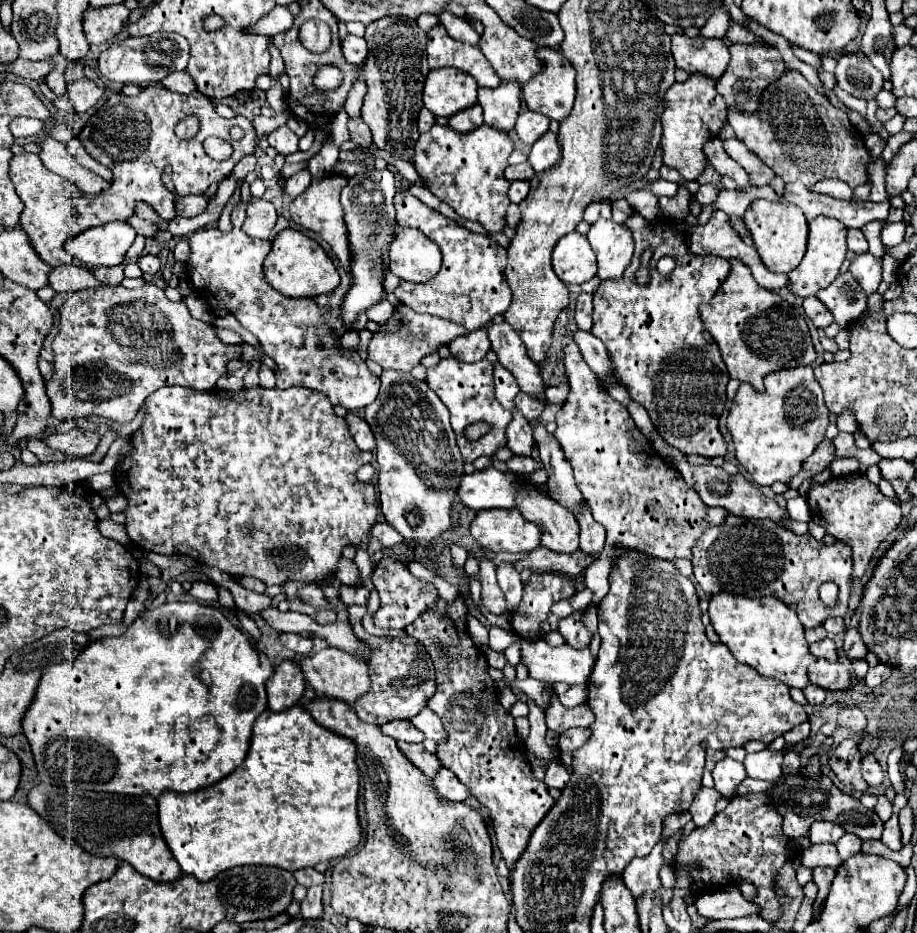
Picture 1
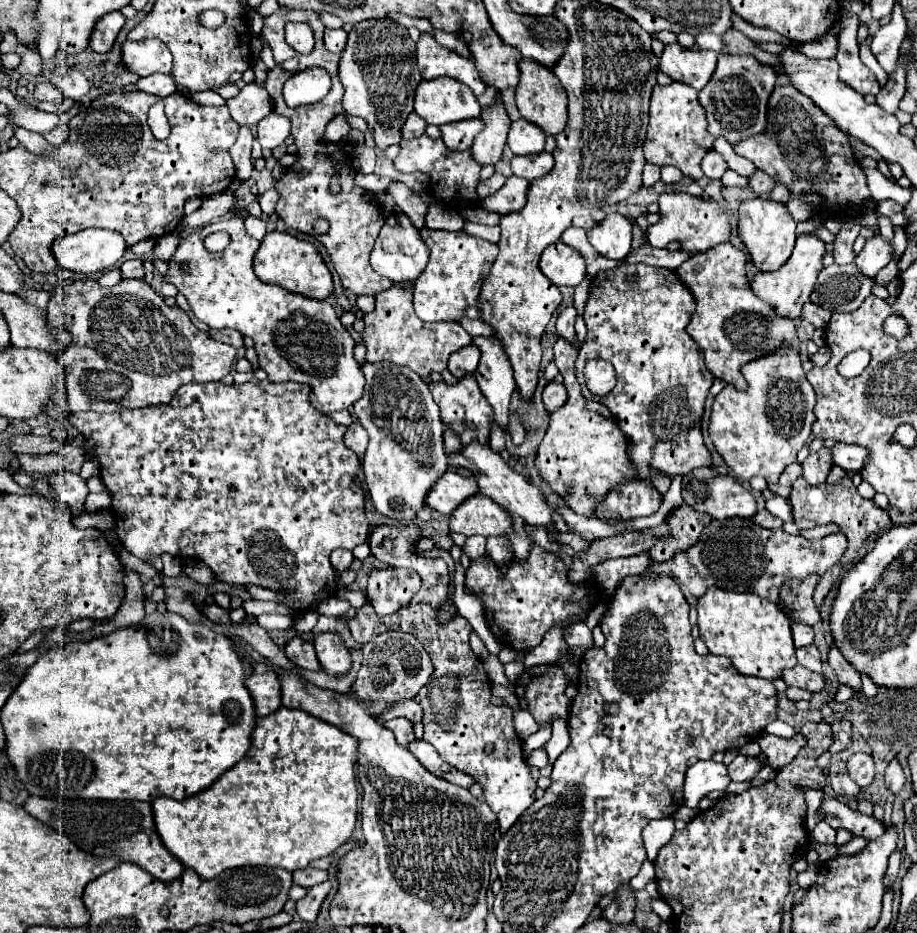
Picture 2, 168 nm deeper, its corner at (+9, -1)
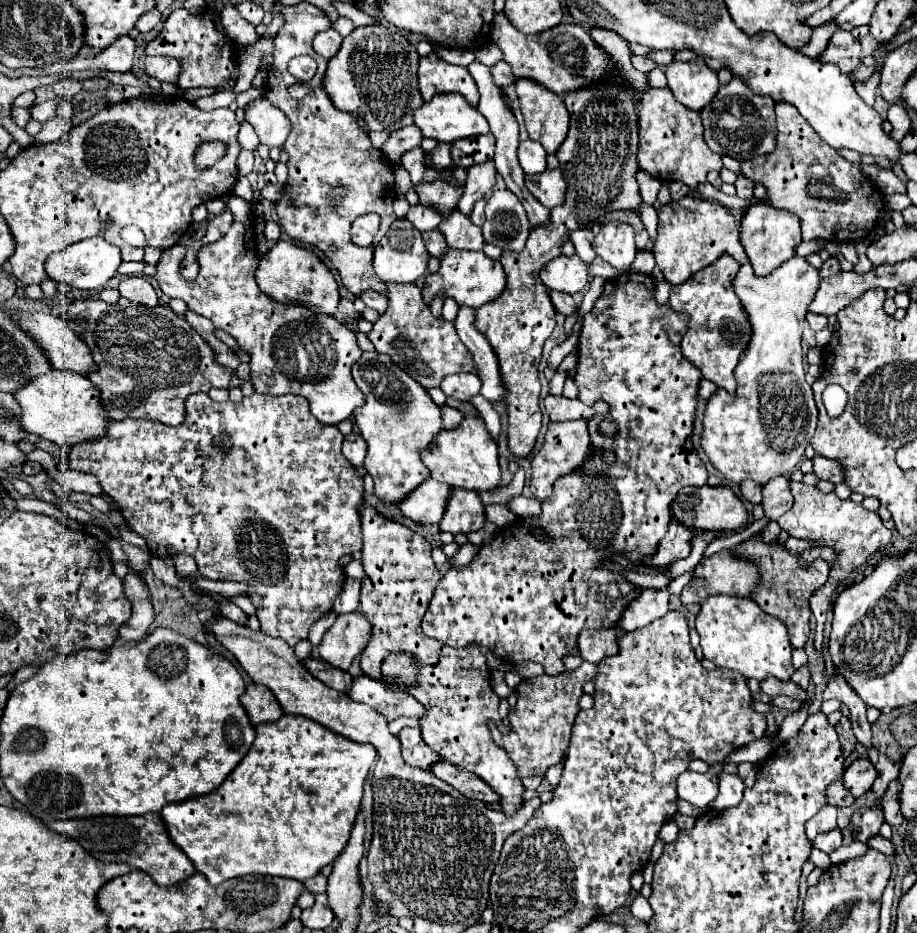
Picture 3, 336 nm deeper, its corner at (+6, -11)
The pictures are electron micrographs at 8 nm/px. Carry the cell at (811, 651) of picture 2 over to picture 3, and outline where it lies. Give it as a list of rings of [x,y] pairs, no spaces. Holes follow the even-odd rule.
[[[805,665],[805,667],[799,667],[799,669],[793,673],[791,681],[795,681],[797,685],[801,685],[803,689],[809,687],[809,683],[811,683],[811,671],[809,671],[809,667],[807,667],[807,665]]]

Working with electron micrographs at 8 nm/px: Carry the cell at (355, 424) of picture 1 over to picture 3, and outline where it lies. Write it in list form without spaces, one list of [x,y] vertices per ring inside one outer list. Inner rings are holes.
[[[351,433],[345,437],[343,443],[343,455],[357,467],[363,469],[363,461],[365,461],[365,439],[361,439],[359,433]]]

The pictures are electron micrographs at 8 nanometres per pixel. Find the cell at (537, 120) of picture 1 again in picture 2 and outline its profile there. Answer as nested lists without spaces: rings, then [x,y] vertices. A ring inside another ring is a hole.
[[[518,119],[510,125],[508,147],[512,149],[514,155],[542,153],[544,151],[544,141],[546,141],[546,135],[542,133],[542,129],[526,123],[524,119]]]

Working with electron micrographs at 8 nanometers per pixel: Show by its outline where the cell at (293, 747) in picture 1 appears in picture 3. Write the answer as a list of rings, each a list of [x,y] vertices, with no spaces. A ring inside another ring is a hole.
[[[283,715],[279,721],[257,725],[255,731],[257,731],[257,737],[255,737],[251,749],[247,751],[247,755],[243,757],[243,761],[231,771],[231,775],[223,781],[223,785],[217,791],[211,791],[211,793],[201,795],[197,799],[193,797],[193,799],[181,801],[181,803],[167,805],[161,811],[161,817],[163,817],[163,823],[165,823],[167,831],[169,831],[171,841],[191,859],[191,863],[195,865],[195,869],[199,873],[203,873],[207,877],[207,881],[213,883],[213,885],[219,885],[219,883],[223,883],[227,879],[245,875],[289,877],[289,879],[305,881],[305,879],[311,879],[313,875],[317,875],[321,871],[321,867],[333,863],[335,857],[345,849],[345,843],[349,843],[349,831],[353,829],[353,823],[355,823],[357,813],[359,813],[359,807],[361,807],[363,783],[365,783],[365,777],[369,773],[369,767],[371,767],[371,763],[375,761],[375,755],[377,755],[371,745],[355,743],[355,741],[343,737],[343,735],[337,735],[337,733],[325,729],[323,725],[319,725],[319,723],[315,723],[315,721],[307,719],[307,717]]]

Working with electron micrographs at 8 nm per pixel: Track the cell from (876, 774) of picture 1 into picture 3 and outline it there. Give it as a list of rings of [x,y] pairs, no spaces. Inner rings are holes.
[[[857,759],[847,767],[843,781],[845,781],[845,787],[851,791],[851,795],[861,797],[871,789],[875,777],[877,777],[877,771],[869,763],[869,759]]]

